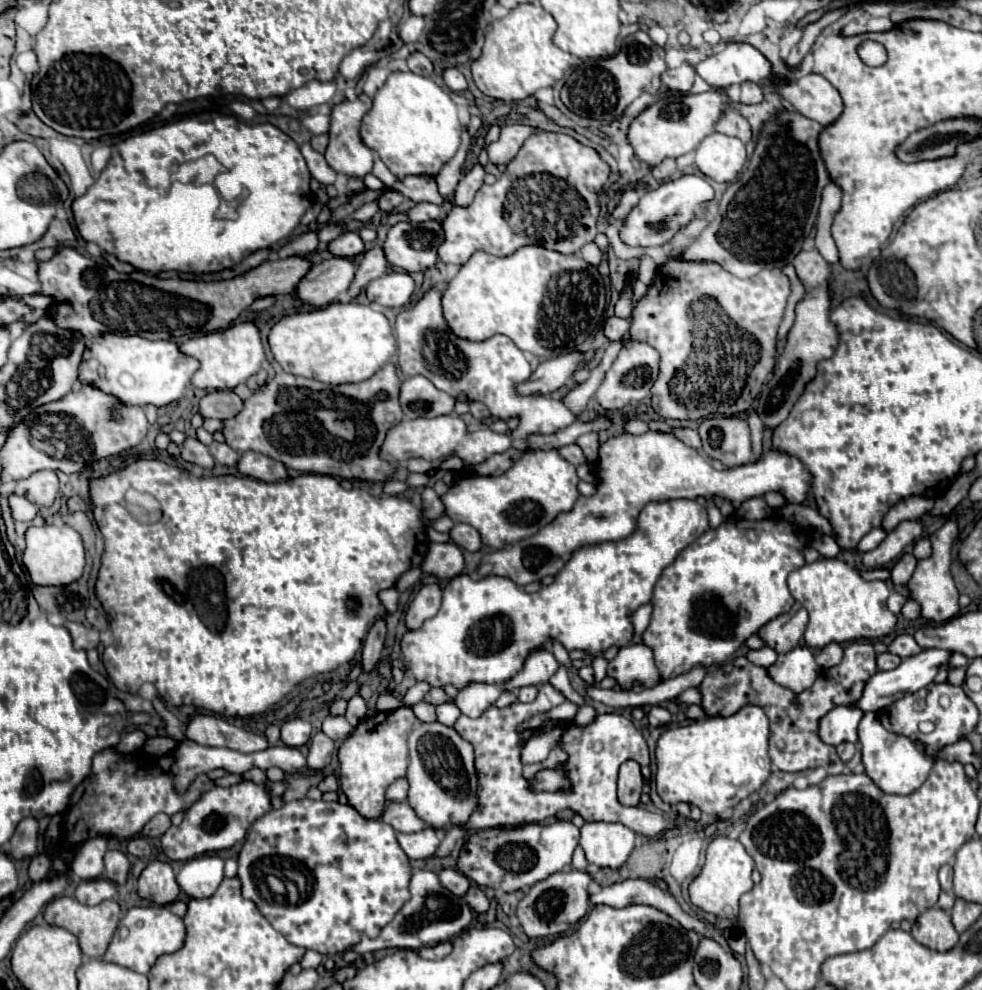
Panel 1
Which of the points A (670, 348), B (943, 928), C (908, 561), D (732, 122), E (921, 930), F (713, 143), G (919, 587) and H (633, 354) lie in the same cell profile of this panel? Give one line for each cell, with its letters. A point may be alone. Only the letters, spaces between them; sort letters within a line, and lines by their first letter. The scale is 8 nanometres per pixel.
A
B E
C
D
F
G
H

